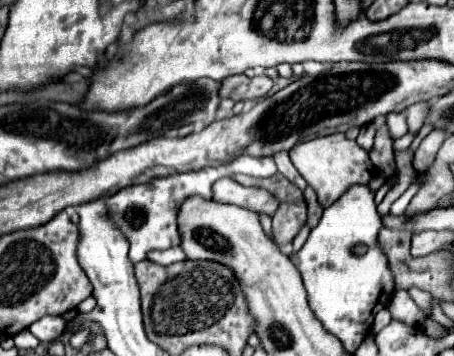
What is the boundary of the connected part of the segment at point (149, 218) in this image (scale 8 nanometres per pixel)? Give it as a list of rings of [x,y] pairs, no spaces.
[[[241,154],[237,160],[233,160],[229,164],[221,164],[217,168],[203,168],[199,172],[175,174],[169,178],[151,180],[149,184],[137,184],[137,186],[123,188],[115,196],[107,198],[105,202],[107,202],[109,218],[121,230],[121,234],[127,238],[127,242],[131,246],[129,258],[135,264],[135,262],[145,260],[149,250],[165,250],[165,248],[181,244],[181,238],[177,232],[177,210],[185,198],[189,198],[193,194],[203,196],[203,198],[211,198],[213,182],[219,178],[225,178],[225,176],[247,174],[247,176],[255,176],[255,178],[269,178],[275,172],[277,172],[277,166],[275,166],[275,160],[271,156],[253,158],[253,156]]]

